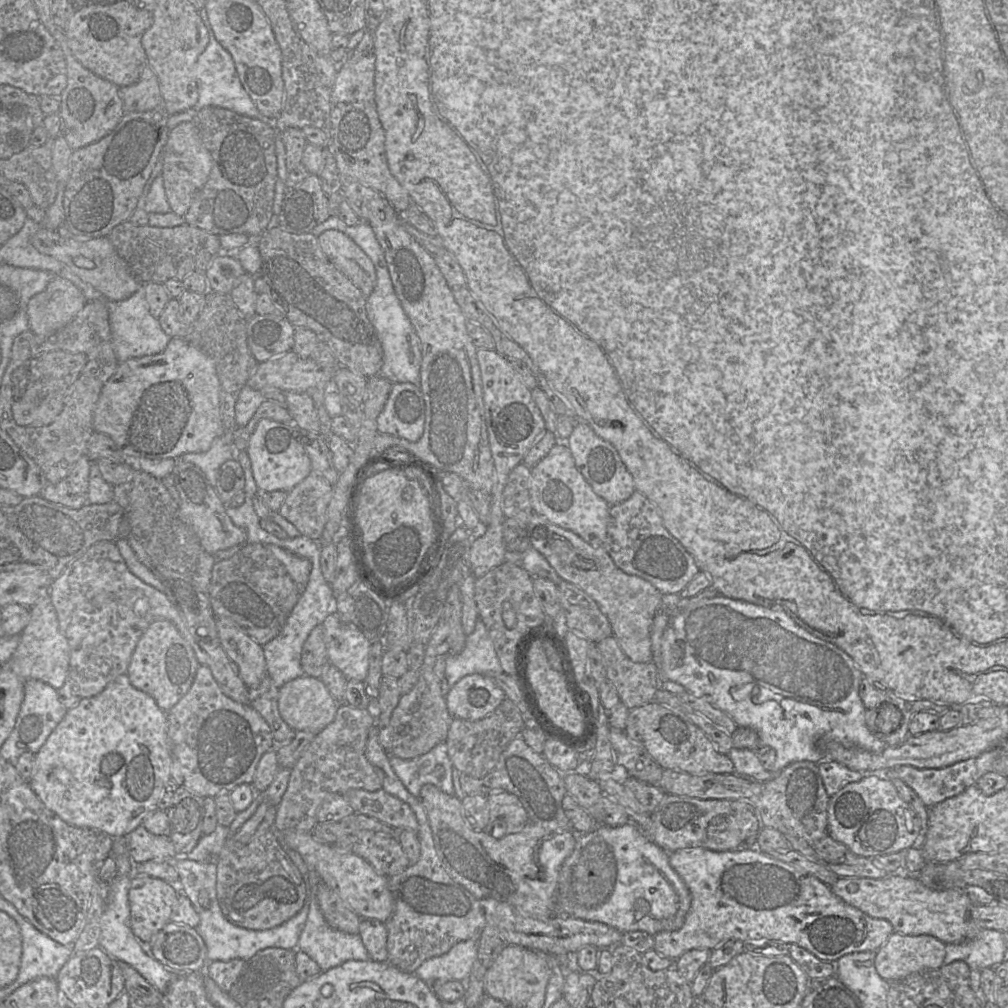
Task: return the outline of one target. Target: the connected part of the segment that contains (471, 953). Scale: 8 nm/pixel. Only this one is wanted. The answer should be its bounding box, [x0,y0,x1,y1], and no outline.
[415,939,478,984]

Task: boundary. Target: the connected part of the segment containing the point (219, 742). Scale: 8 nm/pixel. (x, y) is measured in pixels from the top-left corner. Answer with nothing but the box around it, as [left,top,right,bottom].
[167,665,275,797]

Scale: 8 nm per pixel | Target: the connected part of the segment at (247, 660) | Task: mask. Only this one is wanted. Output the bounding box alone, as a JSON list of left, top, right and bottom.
[216,617,267,688]

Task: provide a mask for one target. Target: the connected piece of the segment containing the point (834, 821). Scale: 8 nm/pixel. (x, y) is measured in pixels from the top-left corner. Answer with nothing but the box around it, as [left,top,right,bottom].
[828,774,922,858]

